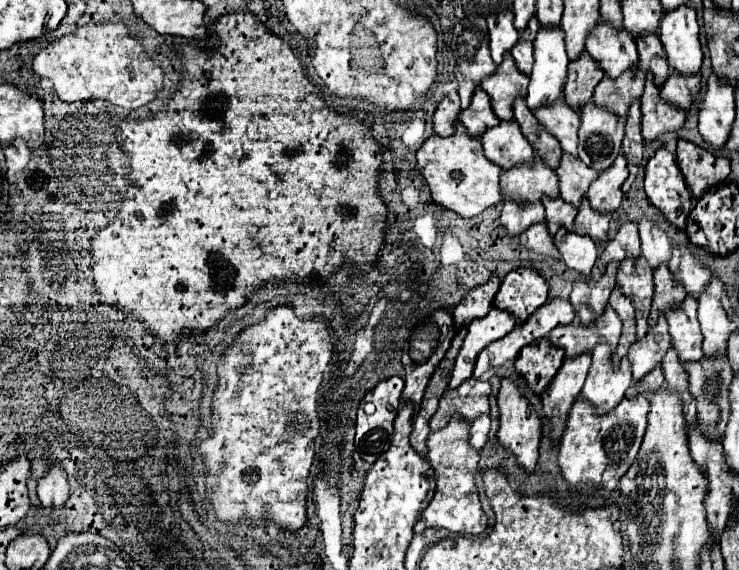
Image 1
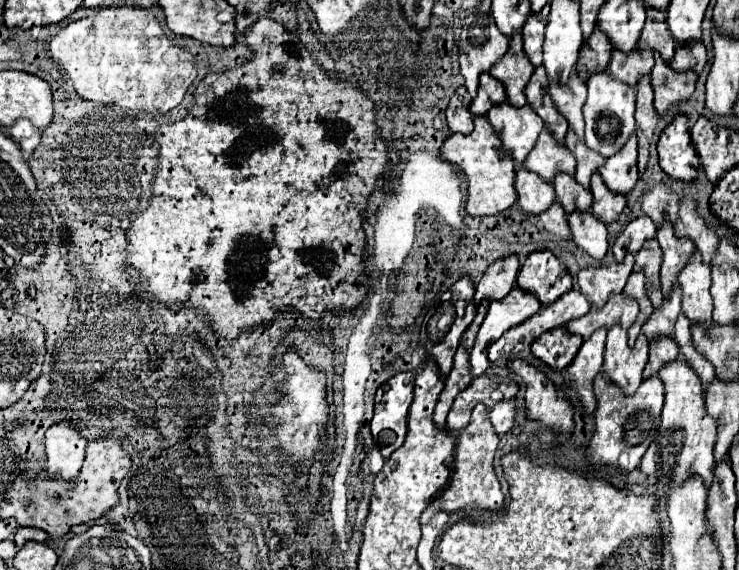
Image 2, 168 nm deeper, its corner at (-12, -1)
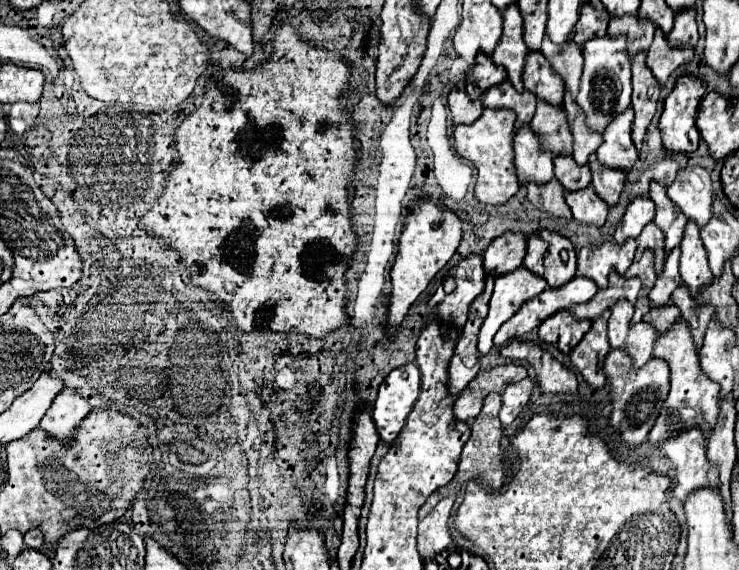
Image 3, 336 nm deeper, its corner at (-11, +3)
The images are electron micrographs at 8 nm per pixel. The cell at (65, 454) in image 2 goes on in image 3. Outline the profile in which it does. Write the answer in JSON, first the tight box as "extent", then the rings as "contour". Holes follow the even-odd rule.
{"extent":[41,389,91,445],"contour":[[[65,389],[53,399],[51,407],[43,415],[41,429],[47,431],[57,441],[63,441],[63,445],[73,445],[75,429],[79,427],[79,421],[87,417],[89,411],[91,407],[79,393]]]}

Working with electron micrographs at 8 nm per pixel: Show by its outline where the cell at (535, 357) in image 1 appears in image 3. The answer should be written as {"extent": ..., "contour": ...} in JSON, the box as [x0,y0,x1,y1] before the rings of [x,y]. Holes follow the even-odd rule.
{"extent":[539,311,591,353],"contour":[[[559,311],[539,325],[539,339],[569,353],[591,329],[591,321],[577,321],[569,311]]]}

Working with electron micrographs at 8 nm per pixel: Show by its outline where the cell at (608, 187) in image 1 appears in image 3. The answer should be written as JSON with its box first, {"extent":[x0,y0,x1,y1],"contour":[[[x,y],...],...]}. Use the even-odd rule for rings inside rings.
{"extent":[597,109,637,173],"contour":[[[627,109],[607,125],[603,143],[597,149],[597,159],[601,165],[607,165],[609,169],[623,169],[625,173],[631,171],[637,161],[637,149],[631,141],[631,125],[633,109]]]}

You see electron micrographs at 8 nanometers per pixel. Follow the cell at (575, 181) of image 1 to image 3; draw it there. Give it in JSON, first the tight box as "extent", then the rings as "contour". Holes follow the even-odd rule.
{"extent":[563,93,601,165],"contour":[[[565,93],[565,103],[563,103],[567,113],[575,113],[575,117],[569,121],[569,129],[573,135],[573,159],[579,165],[587,165],[587,159],[591,153],[597,151],[597,147],[601,145],[601,135],[593,133],[587,125],[585,125],[585,115],[583,111],[577,107],[577,103],[569,97],[569,93]]]}

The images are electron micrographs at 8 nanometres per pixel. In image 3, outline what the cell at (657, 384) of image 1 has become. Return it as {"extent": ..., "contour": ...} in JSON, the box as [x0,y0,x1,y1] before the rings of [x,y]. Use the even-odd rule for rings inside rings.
{"extent":[643,305,681,335],"contour":[[[667,305],[667,307],[651,309],[647,317],[643,317],[643,321],[649,321],[657,329],[657,335],[663,335],[679,321],[679,317],[681,317],[679,309],[675,305]]]}

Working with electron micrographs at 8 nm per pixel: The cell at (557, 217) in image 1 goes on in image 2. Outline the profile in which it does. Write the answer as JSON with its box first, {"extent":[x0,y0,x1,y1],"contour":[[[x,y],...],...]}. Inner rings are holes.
{"extent":[554,173,592,213],"contour":[[[558,173],[554,179],[554,189],[556,189],[556,199],[562,203],[566,213],[572,213],[576,209],[588,211],[592,205],[592,193],[584,189],[576,179],[568,173]]]}

